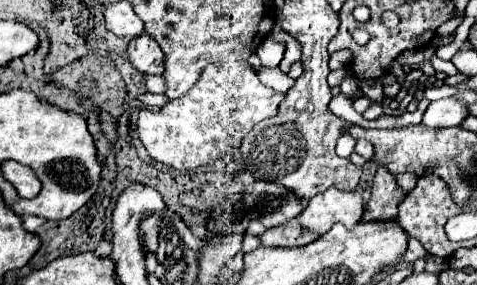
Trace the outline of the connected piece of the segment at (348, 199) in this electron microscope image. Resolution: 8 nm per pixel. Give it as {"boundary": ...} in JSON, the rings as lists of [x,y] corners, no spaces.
{"boundary":[[[327,189],[313,199],[309,199],[307,207],[299,213],[297,221],[305,231],[323,235],[331,229],[333,223],[343,223],[347,229],[353,229],[363,215],[363,195],[361,191],[341,191]]]}

